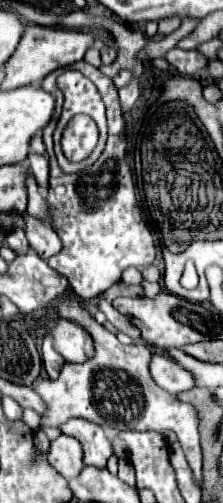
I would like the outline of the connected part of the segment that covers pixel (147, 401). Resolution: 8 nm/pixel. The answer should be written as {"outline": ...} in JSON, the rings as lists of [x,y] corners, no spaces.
{"outline":[[[74,298],[60,300],[60,306],[56,306],[56,310],[62,318],[74,320],[88,328],[88,332],[94,338],[96,354],[84,364],[66,364],[56,380],[40,376],[32,384],[36,394],[40,394],[40,398],[46,404],[46,412],[40,418],[40,426],[58,426],[64,424],[68,418],[86,418],[90,422],[100,424],[106,430],[138,430],[138,432],[172,430],[176,432],[186,452],[196,482],[202,484],[202,450],[198,434],[200,418],[192,404],[180,402],[176,396],[156,386],[156,382],[150,376],[152,360],[150,348],[146,344],[124,346],[116,338],[116,334],[100,326],[88,314],[88,310],[84,310],[82,304]]]}

